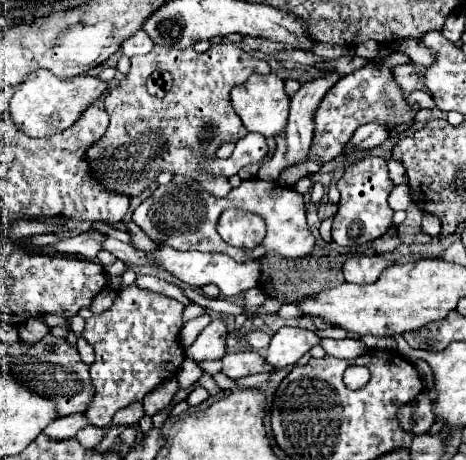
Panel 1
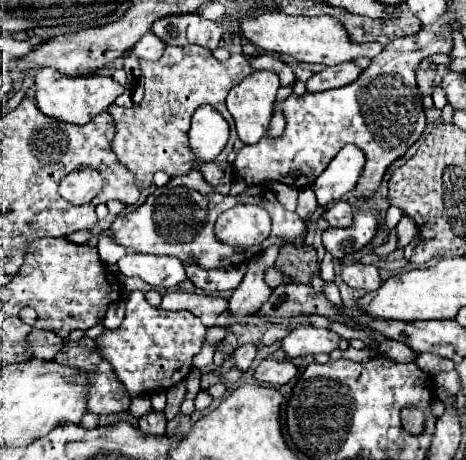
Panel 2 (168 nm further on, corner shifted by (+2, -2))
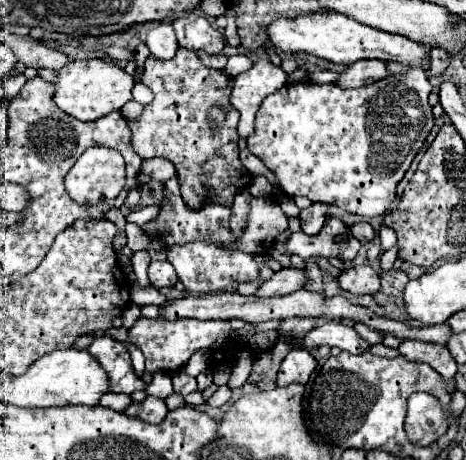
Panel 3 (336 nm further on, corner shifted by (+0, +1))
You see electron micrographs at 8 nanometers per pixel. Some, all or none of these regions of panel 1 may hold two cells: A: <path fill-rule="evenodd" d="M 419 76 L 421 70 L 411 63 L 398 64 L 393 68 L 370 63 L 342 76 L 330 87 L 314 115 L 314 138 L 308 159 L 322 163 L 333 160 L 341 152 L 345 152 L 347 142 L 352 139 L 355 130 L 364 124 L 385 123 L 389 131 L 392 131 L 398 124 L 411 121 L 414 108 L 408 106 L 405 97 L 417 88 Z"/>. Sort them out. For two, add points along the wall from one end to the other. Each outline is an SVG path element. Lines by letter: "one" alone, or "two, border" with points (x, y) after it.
A: two, border (391, 68), (391, 79), (406, 95)

